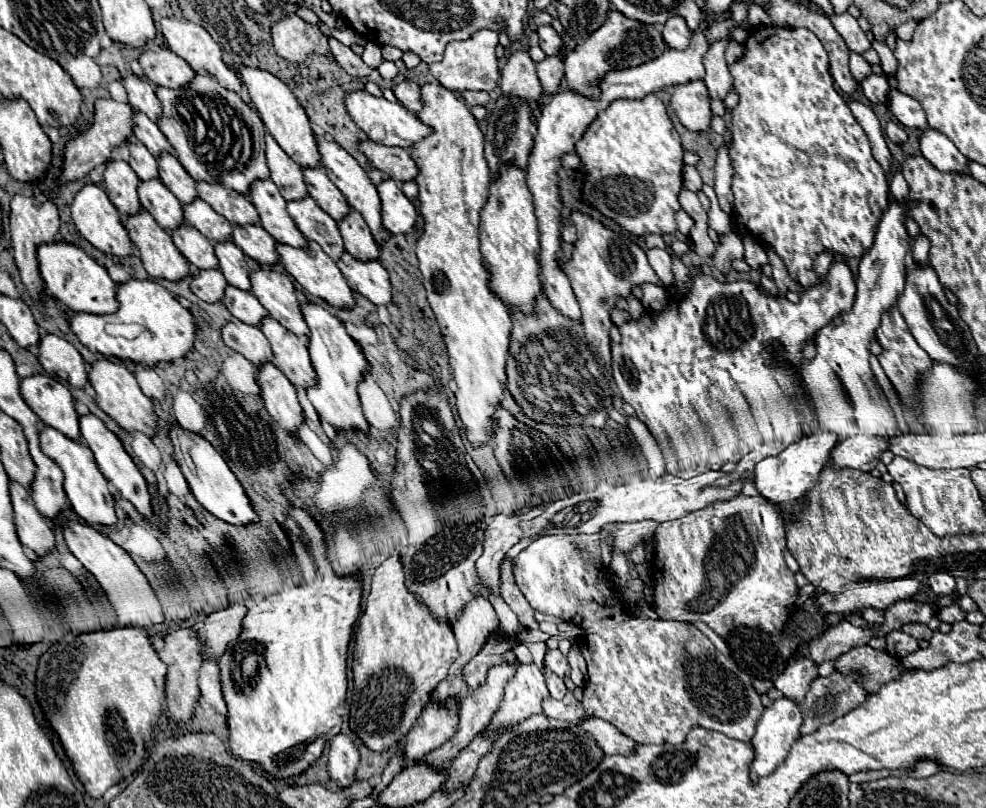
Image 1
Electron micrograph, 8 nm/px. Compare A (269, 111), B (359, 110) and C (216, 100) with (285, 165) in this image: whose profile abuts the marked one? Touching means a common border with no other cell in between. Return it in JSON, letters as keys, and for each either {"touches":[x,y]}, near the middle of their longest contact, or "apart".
{"A":{"touches":[283,149]},"B":"apart","C":{"touches":[265,155]}}

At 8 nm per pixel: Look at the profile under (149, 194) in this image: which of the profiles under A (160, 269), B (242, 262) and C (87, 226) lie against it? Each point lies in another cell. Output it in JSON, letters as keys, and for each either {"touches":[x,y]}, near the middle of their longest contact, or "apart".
{"A":{"touches":[154,220]},"B":"apart","C":"apart"}

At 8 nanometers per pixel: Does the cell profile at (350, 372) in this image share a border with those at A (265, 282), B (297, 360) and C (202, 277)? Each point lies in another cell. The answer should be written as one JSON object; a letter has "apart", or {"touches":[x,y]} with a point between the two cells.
{"A":{"touches":[304,319]},"B":{"touches":[311,364]},"C":"apart"}

